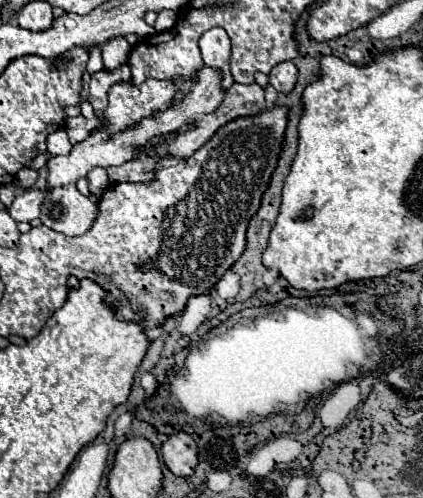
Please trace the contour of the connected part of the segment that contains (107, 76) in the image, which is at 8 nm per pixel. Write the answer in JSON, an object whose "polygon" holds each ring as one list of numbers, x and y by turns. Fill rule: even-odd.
{"polygon":[[128,65,116,69,116,71,98,71,92,75,92,81,90,81,90,97,88,101,92,103,94,107,94,113,98,117,100,123,104,123,104,109,108,105,108,89,120,81,128,81,130,79,130,69]]}

